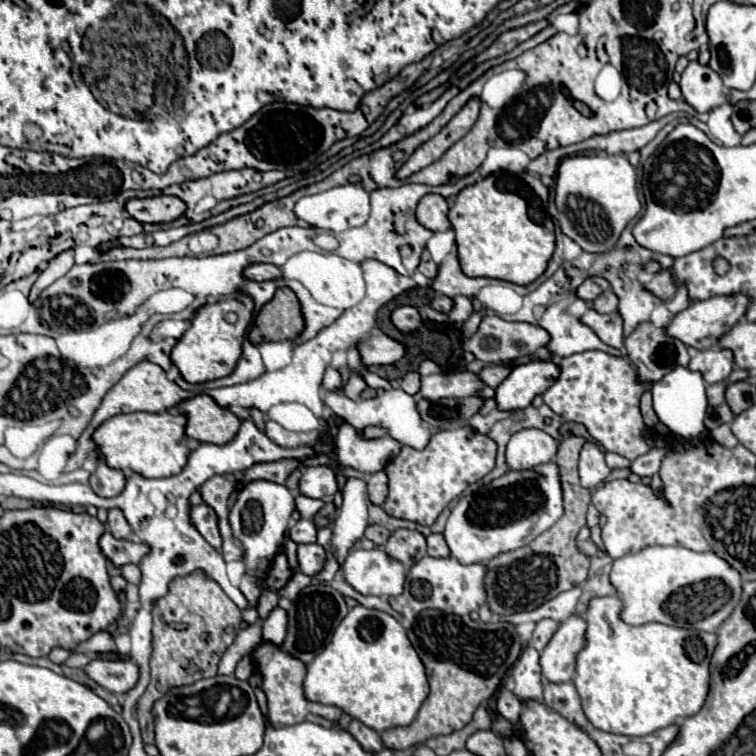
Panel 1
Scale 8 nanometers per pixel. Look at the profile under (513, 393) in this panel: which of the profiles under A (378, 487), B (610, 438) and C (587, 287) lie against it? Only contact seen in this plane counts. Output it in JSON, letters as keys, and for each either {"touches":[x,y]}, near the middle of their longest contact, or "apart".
{"A":"apart","B":{"touches":[554,379]},"C":"apart"}

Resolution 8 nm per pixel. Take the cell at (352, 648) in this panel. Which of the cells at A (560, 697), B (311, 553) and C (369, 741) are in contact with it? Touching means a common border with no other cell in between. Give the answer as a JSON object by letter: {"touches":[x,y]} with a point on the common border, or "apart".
{"A":"apart","B":"apart","C":{"touches":[366,725]}}

